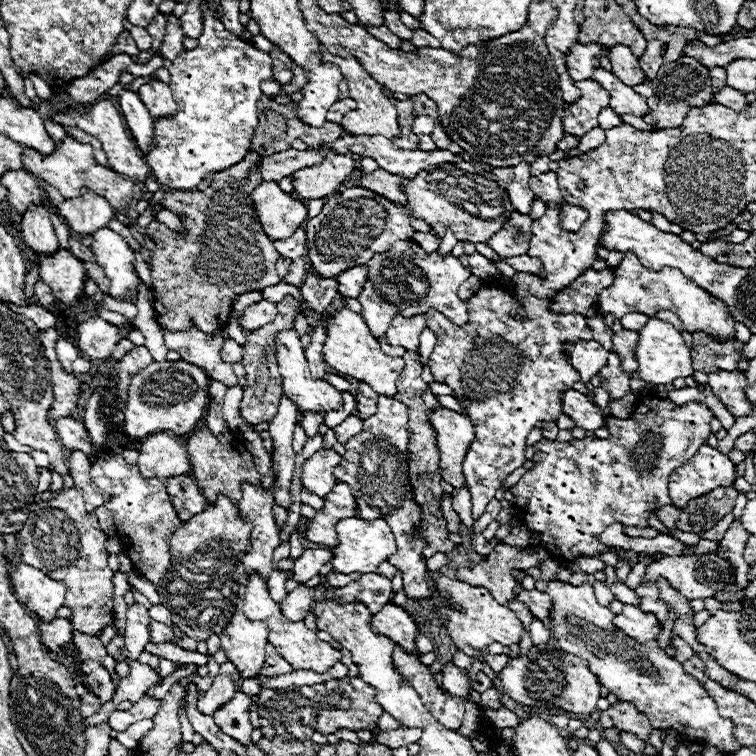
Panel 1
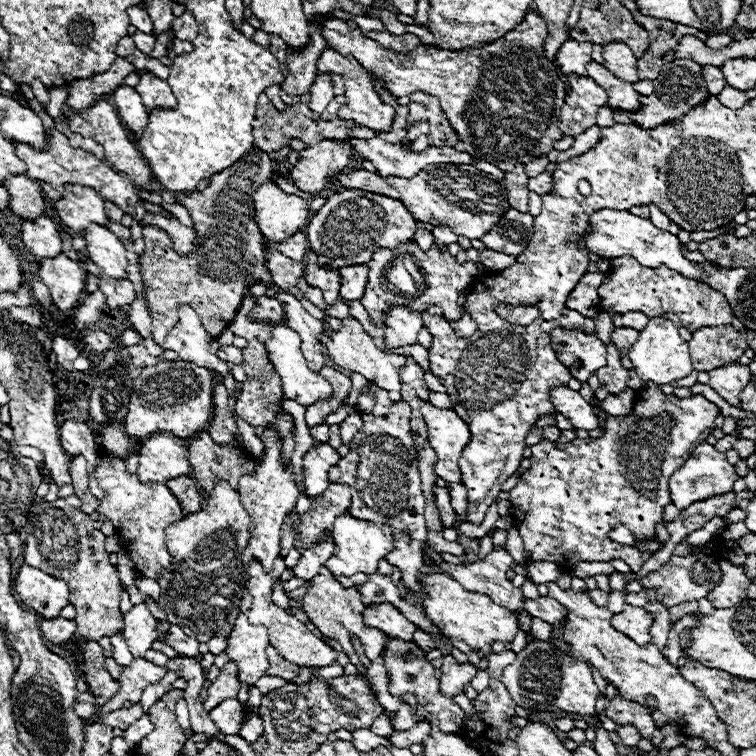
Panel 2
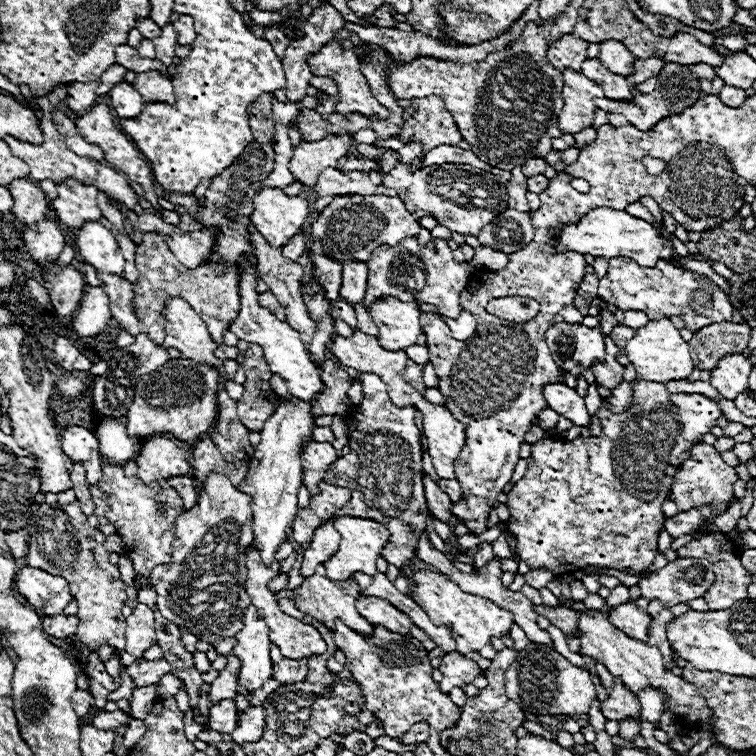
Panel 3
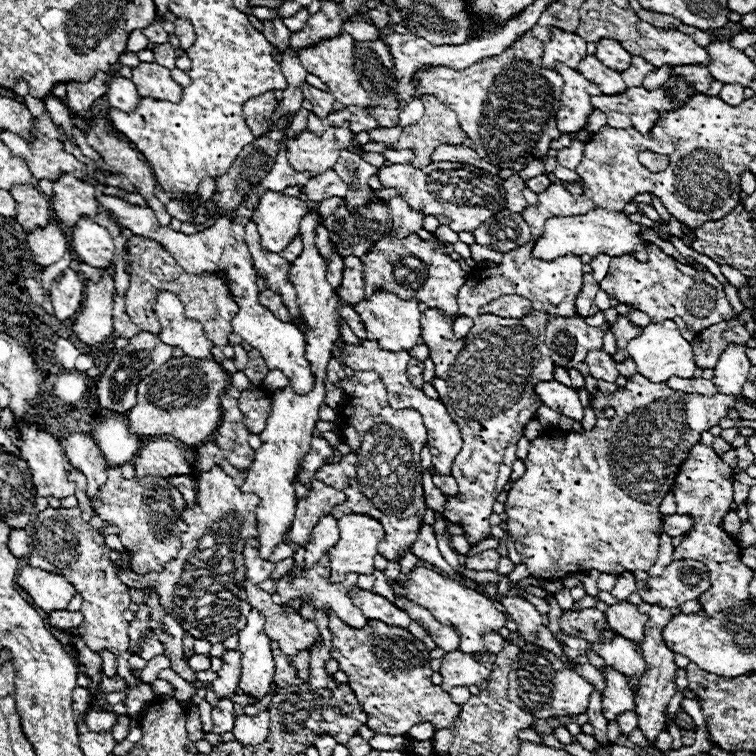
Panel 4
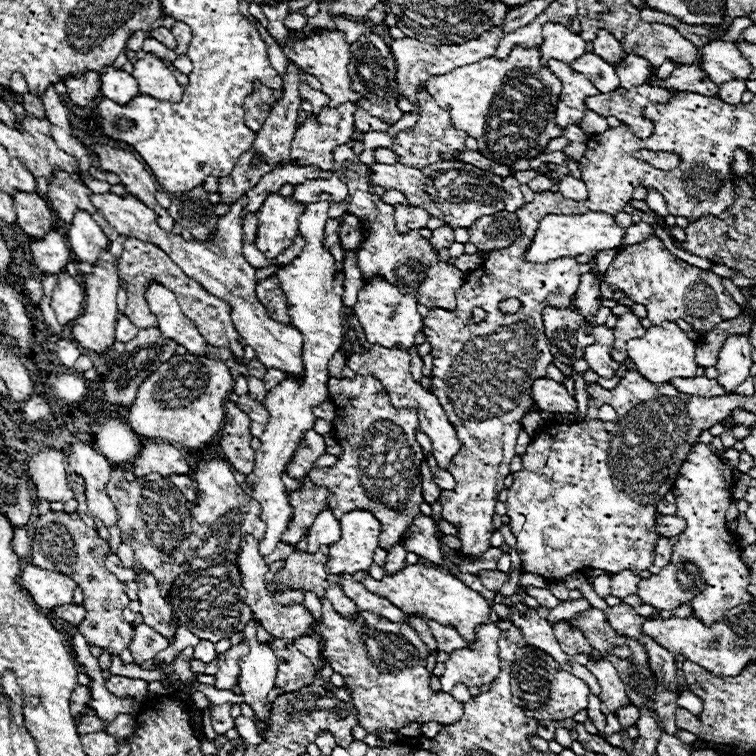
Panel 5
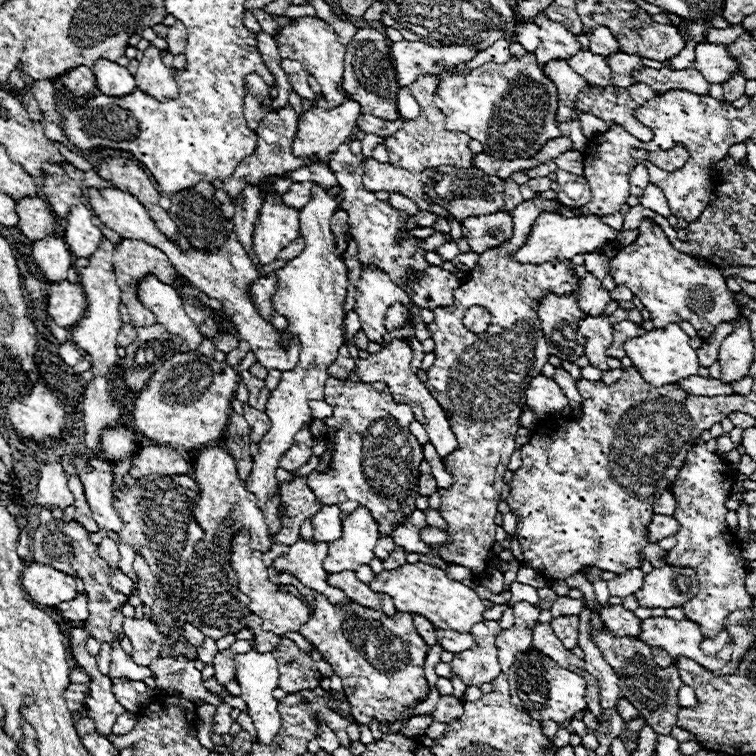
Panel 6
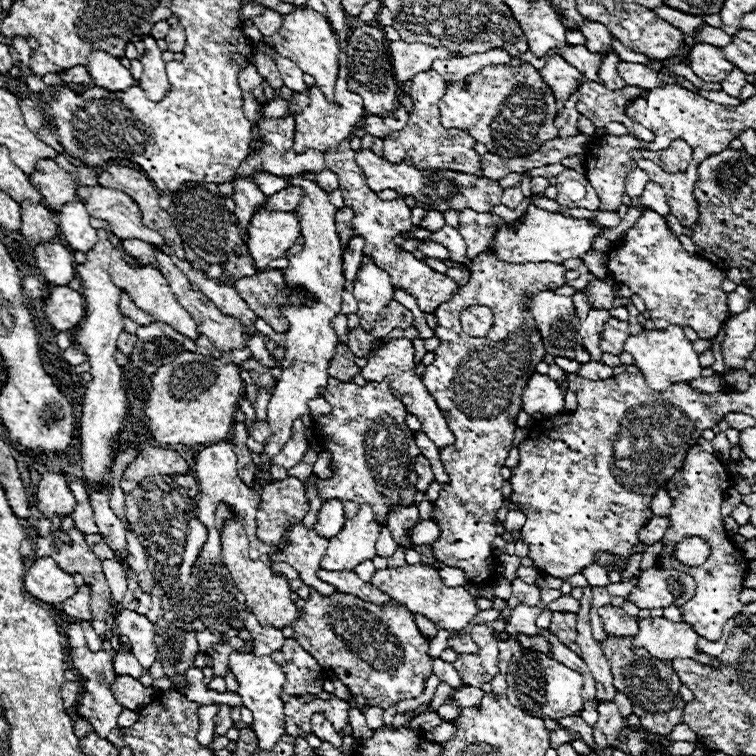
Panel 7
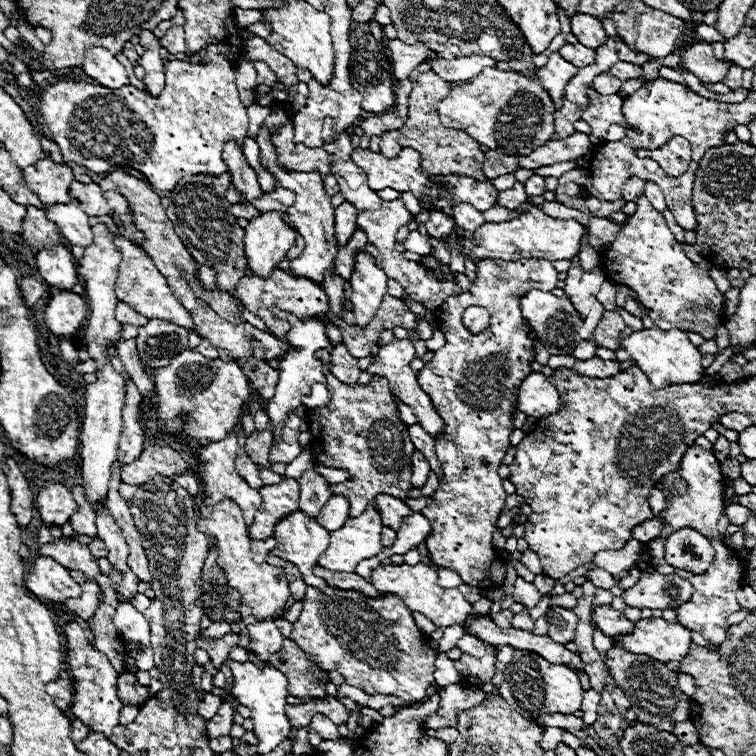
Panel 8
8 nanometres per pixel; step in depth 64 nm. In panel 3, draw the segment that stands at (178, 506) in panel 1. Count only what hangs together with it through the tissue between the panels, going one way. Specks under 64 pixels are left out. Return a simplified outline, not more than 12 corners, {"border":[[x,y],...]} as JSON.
{"border":[[190,476],[168,478],[180,494],[184,508],[198,504],[196,480]]}

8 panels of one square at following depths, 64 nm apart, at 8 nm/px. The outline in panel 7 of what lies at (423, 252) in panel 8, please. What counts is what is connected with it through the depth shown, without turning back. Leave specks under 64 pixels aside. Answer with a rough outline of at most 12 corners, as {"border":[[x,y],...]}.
{"border":[[426,242],[420,248],[436,260],[450,260],[450,250],[436,242]]}

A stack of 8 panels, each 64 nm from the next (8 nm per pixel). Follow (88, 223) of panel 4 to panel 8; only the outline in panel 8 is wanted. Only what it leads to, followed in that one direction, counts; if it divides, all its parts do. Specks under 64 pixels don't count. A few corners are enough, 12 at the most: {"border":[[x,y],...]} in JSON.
{"border":[[76,200],[48,206],[46,216],[70,246],[94,242],[88,214]]}

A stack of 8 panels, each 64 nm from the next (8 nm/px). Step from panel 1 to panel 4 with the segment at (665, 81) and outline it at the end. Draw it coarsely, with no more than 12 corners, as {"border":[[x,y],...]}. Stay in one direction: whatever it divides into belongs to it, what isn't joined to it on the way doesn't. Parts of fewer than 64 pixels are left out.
{"border":[[674,74],[656,90],[594,96],[602,112],[622,112],[648,134],[660,112],[680,108],[696,90]]}

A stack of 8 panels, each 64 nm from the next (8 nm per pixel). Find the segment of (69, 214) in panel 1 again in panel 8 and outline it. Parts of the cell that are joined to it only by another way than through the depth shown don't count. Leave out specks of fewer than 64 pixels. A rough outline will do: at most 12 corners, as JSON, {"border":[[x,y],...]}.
{"border":[[42,158],[22,174],[44,204],[72,202],[70,168]]}

